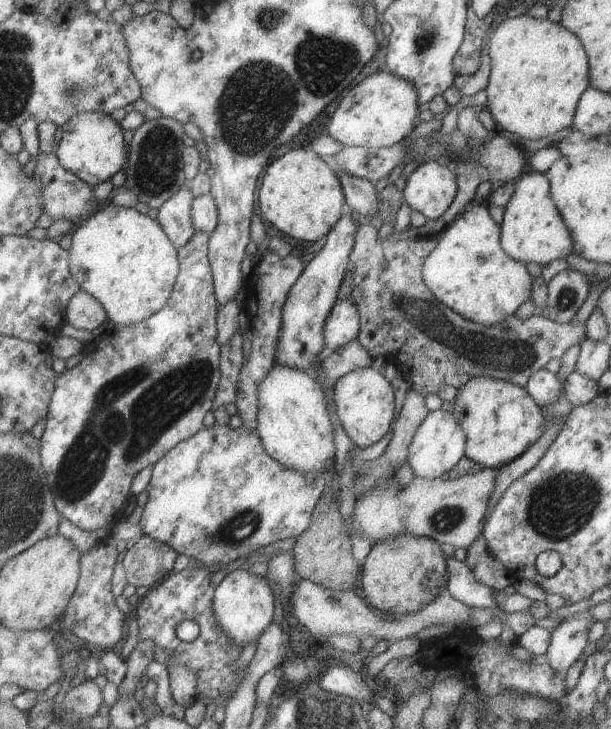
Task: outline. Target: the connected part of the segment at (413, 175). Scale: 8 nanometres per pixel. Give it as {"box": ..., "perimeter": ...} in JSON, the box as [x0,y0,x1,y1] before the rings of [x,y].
{"box":[402,162,455,219],"perimeter":[[[424,162],[407,176],[402,190],[404,202],[426,219],[436,219],[455,198],[455,174],[444,162]]]}

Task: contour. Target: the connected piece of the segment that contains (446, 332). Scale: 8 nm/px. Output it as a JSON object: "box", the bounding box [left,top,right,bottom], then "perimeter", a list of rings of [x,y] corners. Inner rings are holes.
{"box":[349,226,586,397],"perimeter":[[[359,226],[355,230],[353,248],[349,253],[353,282],[350,298],[359,312],[357,340],[371,358],[384,356],[391,370],[399,370],[408,389],[425,397],[429,392],[435,394],[439,386],[453,386],[459,390],[470,378],[483,376],[501,379],[523,388],[535,370],[544,367],[553,358],[560,359],[569,346],[586,338],[584,324],[573,326],[558,323],[537,313],[531,314],[526,320],[519,320],[513,314],[493,326],[481,326],[453,312],[431,294],[422,279],[423,261],[437,246],[439,237],[440,233],[395,242],[389,235],[385,240],[377,242],[373,226]]]}

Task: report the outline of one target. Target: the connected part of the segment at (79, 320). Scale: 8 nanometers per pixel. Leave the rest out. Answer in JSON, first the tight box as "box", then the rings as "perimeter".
{"box":[65,290,107,331],"perimeter":[[[81,290],[67,302],[65,318],[67,323],[82,331],[92,331],[107,320],[101,304]]]}

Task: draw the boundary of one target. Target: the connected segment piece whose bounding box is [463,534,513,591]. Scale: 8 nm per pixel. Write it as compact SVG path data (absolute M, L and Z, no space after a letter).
M477 534L477 538L467 546L466 558L463 561L464 565L473 572L475 582L485 584L491 590L499 591L513 582L503 564L488 552L481 534Z

